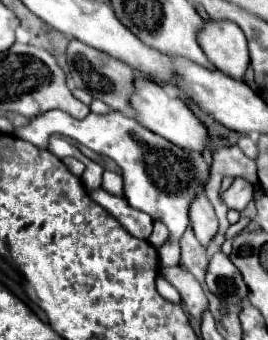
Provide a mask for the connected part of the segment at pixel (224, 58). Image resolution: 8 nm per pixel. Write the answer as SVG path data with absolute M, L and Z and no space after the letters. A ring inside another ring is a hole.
M203 20L203 26L197 34L197 42L217 70L231 74L231 78L235 80L243 80L251 58L245 34L235 22Z

